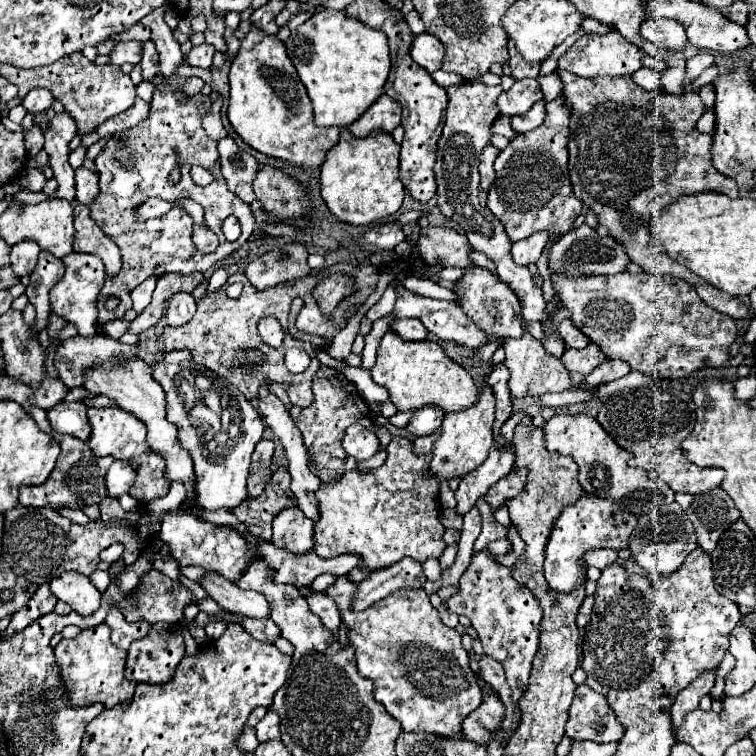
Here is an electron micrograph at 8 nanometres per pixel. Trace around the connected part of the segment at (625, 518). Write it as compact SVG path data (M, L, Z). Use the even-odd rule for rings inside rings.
M583 493L573 505L565 507L557 517L547 545L545 545L545 579L551 589L559 593L571 593L587 581L585 553L589 549L629 549L629 535L637 527L637 515L623 511L615 499L601 499L597 495Z

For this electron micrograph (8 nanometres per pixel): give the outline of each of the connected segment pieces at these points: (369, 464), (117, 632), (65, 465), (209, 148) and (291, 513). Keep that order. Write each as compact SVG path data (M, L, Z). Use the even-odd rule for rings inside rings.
M319 367L319 371L315 373L313 377L313 403L307 405L307 407L297 407L293 405L289 399L287 399L287 393L283 389L283 385L277 385L277 383L271 383L269 385L269 391L273 391L273 395L277 395L285 407L289 409L291 417L295 419L297 427L301 429L303 433L303 443L309 451L309 467L311 471L321 479L321 483L333 483L337 481L347 469L373 469L373 467L379 467L385 463L385 447L389 445L391 441L391 433L387 431L387 427L379 427L373 419L373 415L369 417L369 405L363 401L363 397L359 399L359 391L357 387L343 375L339 373L337 369L333 367ZM353 423L359 423L363 427L367 427L369 431L373 431L379 441L381 441L381 451L375 453L369 461L357 461L353 457L349 457L343 447L341 447L341 439L345 435L345 429Z
M117 607L109 611L105 623L111 627L111 641L123 651L127 651L133 641L143 639L151 629L149 623L125 623L125 617Z
M29 407L25 411L29 413L31 419L35 419L35 423L39 425L41 431L49 433L59 443L61 455L59 455L59 459L55 463L55 469L51 471L49 479L43 485L37 485L37 487L21 487L19 489L19 503L21 505L27 505L27 507L47 507L47 505L51 505L53 509L63 509L63 507L69 507L69 509L85 509L87 505L93 505L93 503L103 501L107 497L107 491L105 491L105 471L111 467L111 463L115 459L109 457L109 455L97 459L97 455L93 455L89 451L87 443L83 443L81 439L53 433L45 409L41 409L41 407Z
M159 87L153 95L149 117L145 121L141 121L137 127L115 135L97 155L95 165L97 165L101 189L99 189L97 201L93 203L91 219L101 227L101 231L105 235L109 235L117 243L117 247L121 249L121 259L123 259L123 267L121 267L119 275L113 277L113 281L107 279L105 287L101 289L99 303L97 303L99 323L107 323L111 319L121 319L123 313L131 307L131 299L117 299L119 305L113 311L109 311L105 307L109 295L115 295L121 291L131 293L139 283L143 283L151 275L161 275L161 273L171 273L171 271L205 273L211 265L215 265L217 261L221 261L223 257L233 253L239 245L243 245L249 239L249 235L253 233L253 227L255 227L253 213L247 203L243 203L235 193L231 193L227 189L227 181L223 179L223 175L219 171L221 163L219 163L217 141L209 139L201 125L203 115L209 111L211 103L213 101L201 93L195 95L193 99L189 99L183 93L179 93L179 89ZM193 165L201 165L201 167L207 167L209 171L213 171L215 183L211 183L207 187L197 187L189 175L189 169ZM175 167L181 171L181 181L177 185L169 185L167 175ZM149 197L165 199L165 201L173 203L173 207L157 219L137 221L133 217L133 209ZM183 199L193 199L203 205L207 225L221 239L219 247L213 253L199 253L193 247L193 243L191 243L193 221L181 205ZM229 215L235 215L241 225L241 235L233 243L227 241L221 231L221 225Z
M297 507L281 511L273 519L273 545L301 555L313 549L313 521Z

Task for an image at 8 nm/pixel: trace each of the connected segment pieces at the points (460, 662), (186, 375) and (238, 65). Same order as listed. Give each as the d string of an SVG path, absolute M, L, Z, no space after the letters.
M343 575L335 577L335 583L323 593L327 593L339 607L341 623L349 633L349 645L355 647L357 669L363 677L375 683L375 699L385 705L387 713L397 719L405 731L429 731L443 737L459 735L463 717L481 705L481 689L469 669L469 657L461 645L461 635L443 625L437 609L429 603L429 595L423 589L397 589L381 599L381 603L373 603L373 607L367 607L365 611L353 611L351 605L355 589L357 583Z
M185 361L179 365L157 363L153 379L167 395L167 417L181 429L181 445L191 453L197 477L197 505L203 509L235 507L247 499L249 459L263 437L263 421L243 395L225 393L225 379L207 367Z
M251 25L229 69L229 123L235 133L259 153L291 161L299 167L319 167L327 151L339 141L337 127L317 127L307 91L277 35L261 35Z

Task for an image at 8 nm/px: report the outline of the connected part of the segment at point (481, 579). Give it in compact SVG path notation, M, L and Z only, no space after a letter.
M481 549L473 555L471 565L459 581L459 593L453 595L447 603L447 609L457 615L465 615L471 621L471 627L477 631L483 649L487 655L501 661L507 683L511 687L511 701L515 703L515 723L521 723L519 699L529 685L531 663L539 647L541 617L543 611L529 589L523 589L513 577L511 571L493 559L489 549Z

